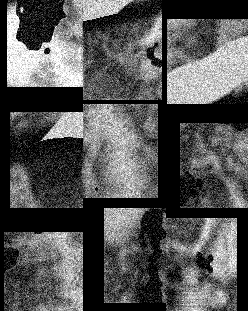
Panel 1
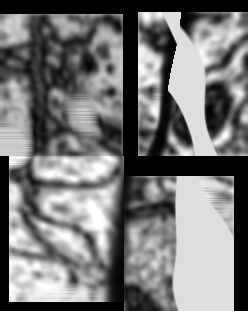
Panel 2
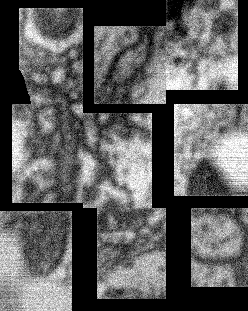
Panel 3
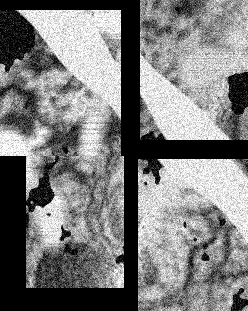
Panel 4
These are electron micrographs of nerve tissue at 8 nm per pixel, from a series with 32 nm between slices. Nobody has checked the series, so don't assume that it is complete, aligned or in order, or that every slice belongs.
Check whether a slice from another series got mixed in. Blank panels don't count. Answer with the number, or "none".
none

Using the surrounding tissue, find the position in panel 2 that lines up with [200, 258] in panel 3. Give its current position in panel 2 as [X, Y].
[104, 182]

